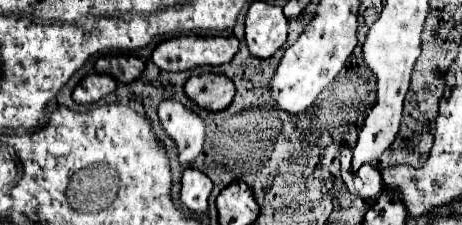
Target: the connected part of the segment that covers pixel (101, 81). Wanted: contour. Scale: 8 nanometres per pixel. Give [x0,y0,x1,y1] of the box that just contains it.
[77,72,117,102]

